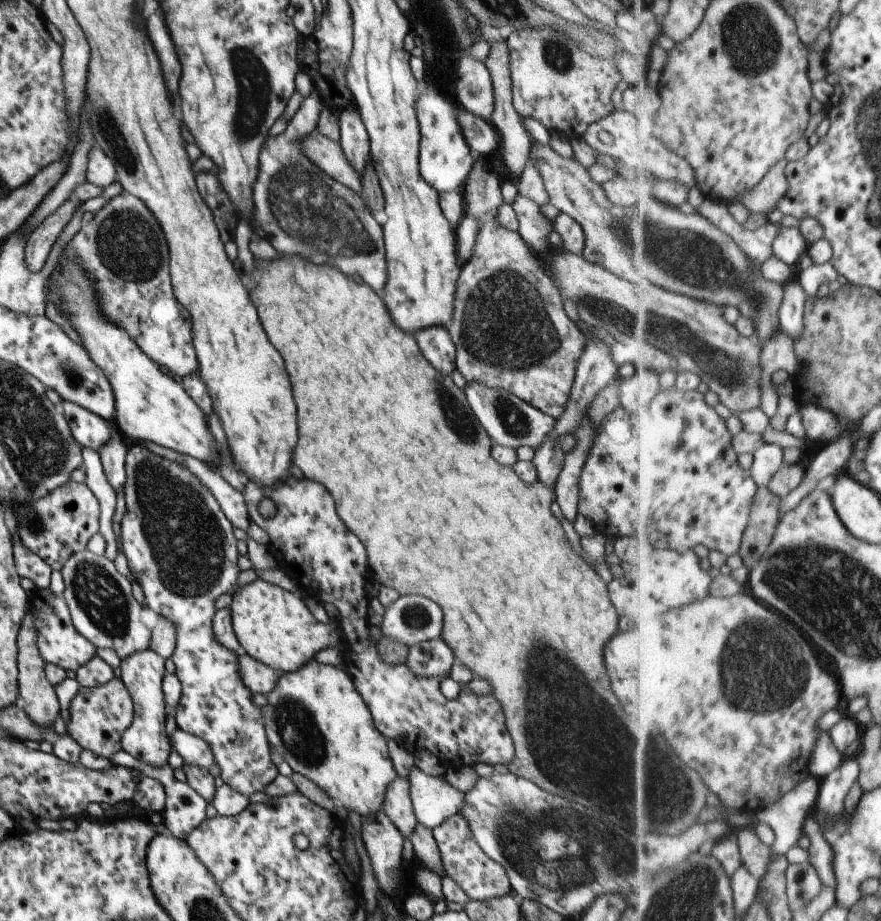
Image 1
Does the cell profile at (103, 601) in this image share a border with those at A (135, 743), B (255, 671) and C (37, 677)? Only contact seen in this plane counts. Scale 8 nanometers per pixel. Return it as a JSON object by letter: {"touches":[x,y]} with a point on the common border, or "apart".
{"A":{"touches":[134,652]},"B":"apart","C":"apart"}

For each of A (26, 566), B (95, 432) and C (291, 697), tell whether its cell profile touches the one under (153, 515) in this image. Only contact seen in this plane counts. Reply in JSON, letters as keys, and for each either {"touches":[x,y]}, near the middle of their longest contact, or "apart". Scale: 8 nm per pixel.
{"A":"apart","B":"apart","C":{"touches":[264,728]}}

